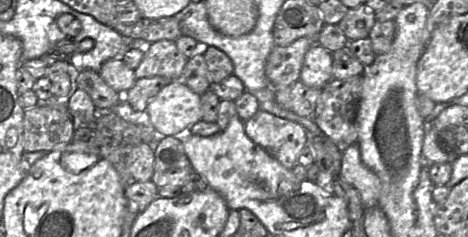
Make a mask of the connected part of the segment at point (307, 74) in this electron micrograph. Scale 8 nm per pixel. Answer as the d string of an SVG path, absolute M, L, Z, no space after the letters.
M315 43L306 53L299 81L309 87L323 88L331 79L332 53Z

